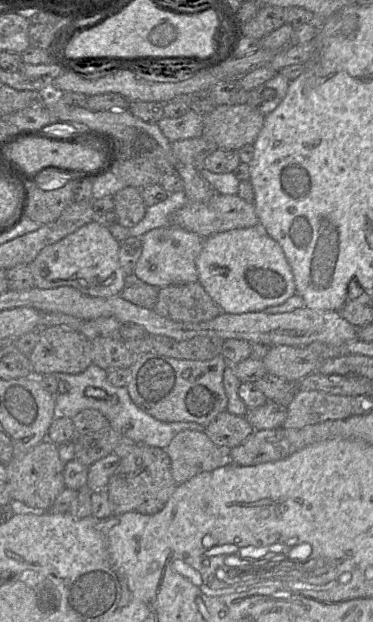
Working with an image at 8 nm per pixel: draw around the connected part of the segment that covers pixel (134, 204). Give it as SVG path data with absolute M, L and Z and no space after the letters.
M124 186L114 196L114 209L118 216L117 223L131 228L143 219L147 206L145 205L141 190L132 186Z

